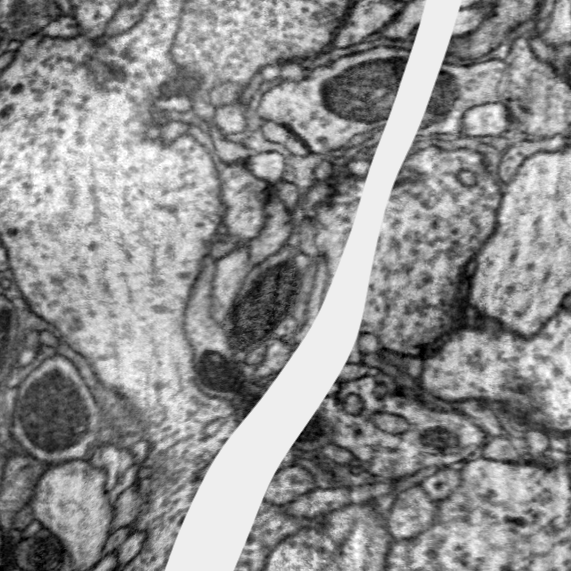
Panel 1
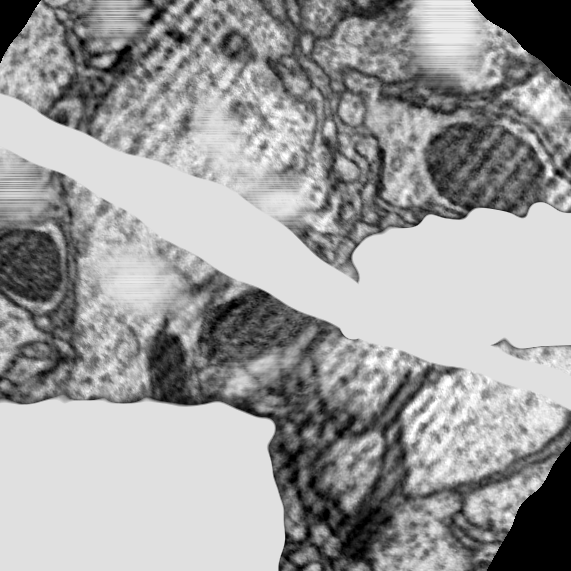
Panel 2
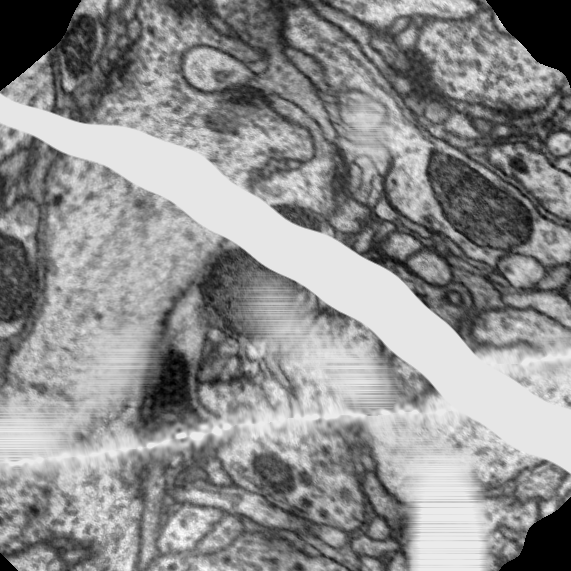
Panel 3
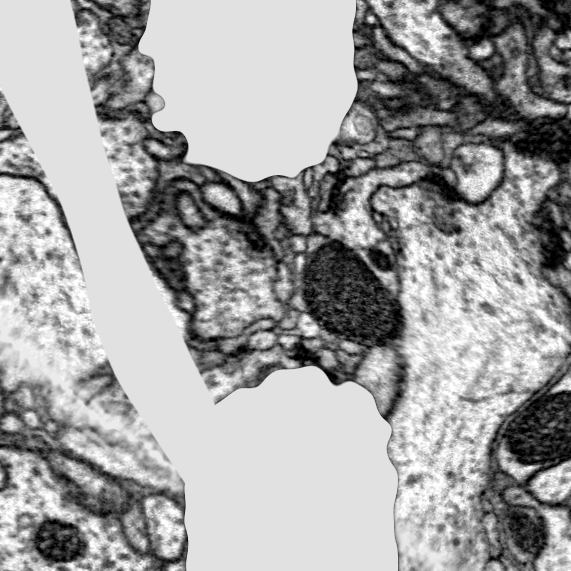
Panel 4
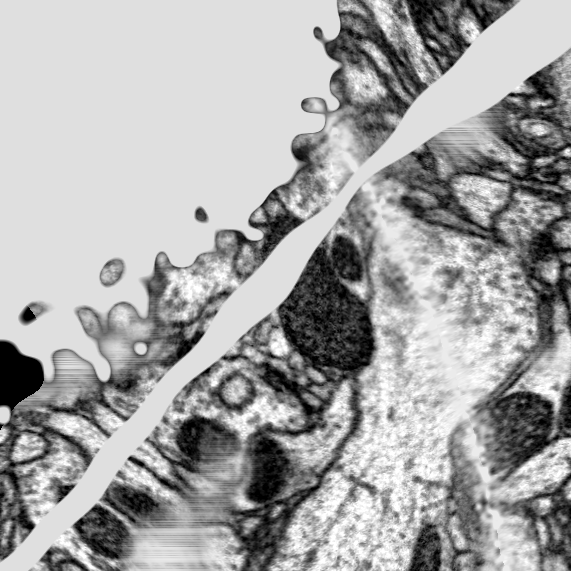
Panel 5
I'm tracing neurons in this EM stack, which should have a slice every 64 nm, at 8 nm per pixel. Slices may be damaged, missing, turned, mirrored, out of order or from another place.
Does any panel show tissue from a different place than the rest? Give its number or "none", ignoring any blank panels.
none

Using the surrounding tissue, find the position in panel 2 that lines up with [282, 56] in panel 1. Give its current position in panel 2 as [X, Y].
[440, 84]

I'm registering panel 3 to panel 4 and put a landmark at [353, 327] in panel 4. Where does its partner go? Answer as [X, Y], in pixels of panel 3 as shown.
[229, 314]

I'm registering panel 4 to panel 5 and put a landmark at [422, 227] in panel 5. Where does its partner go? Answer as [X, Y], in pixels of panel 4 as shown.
[436, 212]

